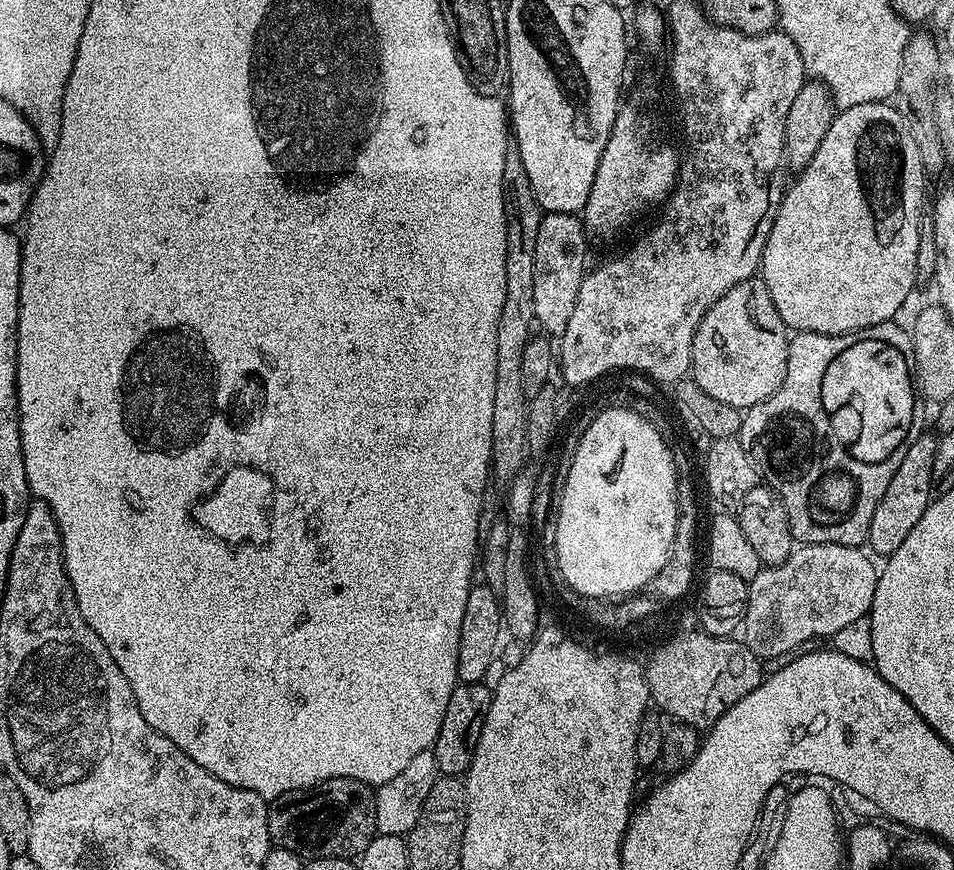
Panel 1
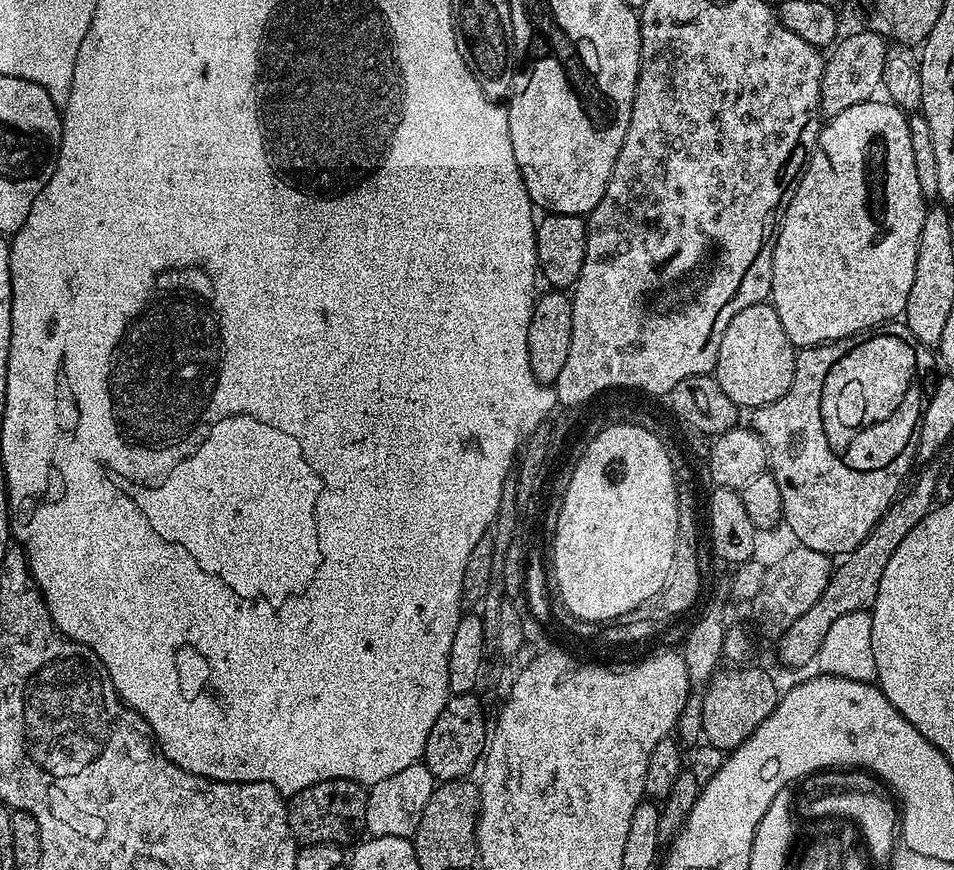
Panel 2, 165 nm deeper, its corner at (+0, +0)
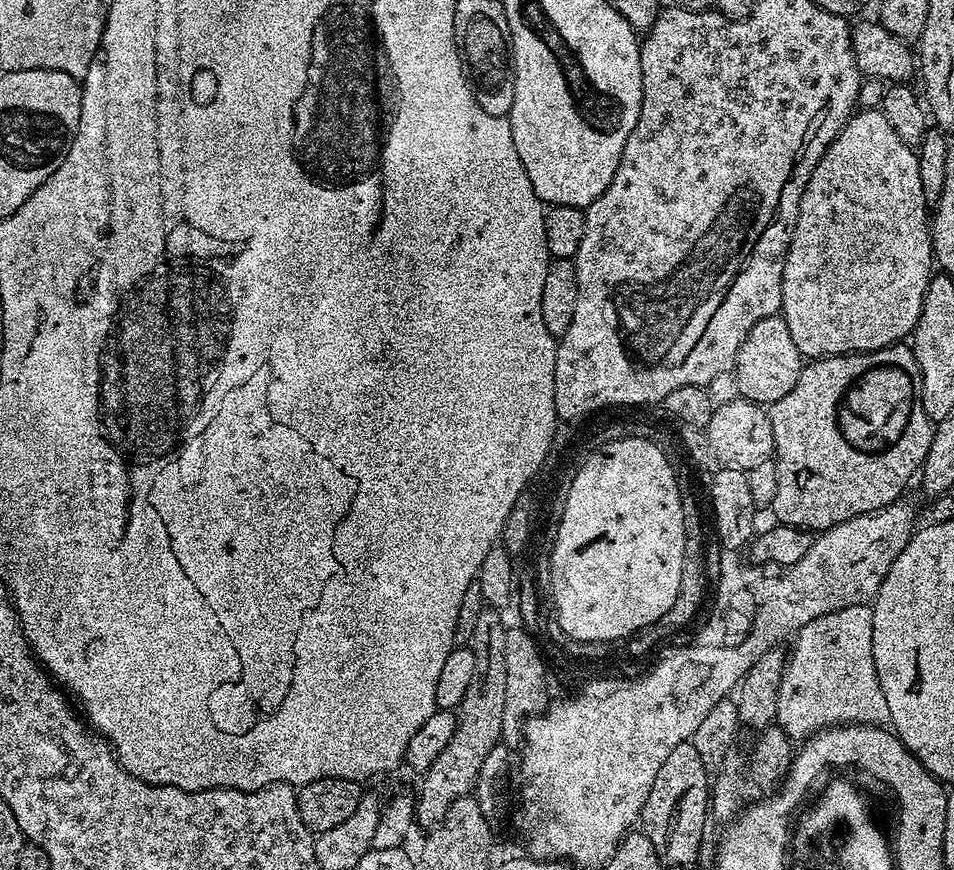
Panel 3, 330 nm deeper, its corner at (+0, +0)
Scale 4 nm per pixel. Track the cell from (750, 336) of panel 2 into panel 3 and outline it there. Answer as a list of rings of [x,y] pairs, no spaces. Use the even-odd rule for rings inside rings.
[[[783,315],[762,318],[762,322],[754,322],[750,334],[746,334],[746,342],[742,342],[738,350],[734,369],[736,388],[740,391],[737,393],[761,406],[771,406],[778,402],[778,398],[794,390],[801,367],[800,351],[798,346],[794,346],[794,338],[790,338],[790,326],[786,326]]]

